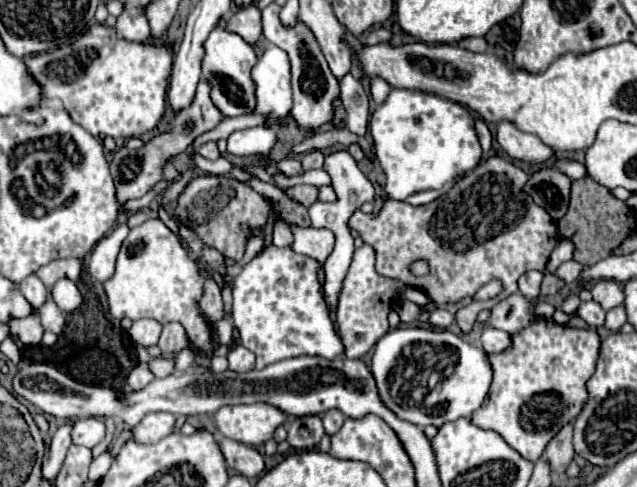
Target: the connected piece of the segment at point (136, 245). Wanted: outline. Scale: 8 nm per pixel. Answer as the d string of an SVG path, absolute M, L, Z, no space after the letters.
M149 218L143 224L131 228L123 240L115 274L105 282L105 294L109 302L109 314L117 320L153 318L159 324L179 322L191 342L191 350L201 356L211 356L217 348L211 322L203 316L199 300L203 296L203 284L207 274L197 266L197 260L181 246L179 236L169 230L161 218Z

